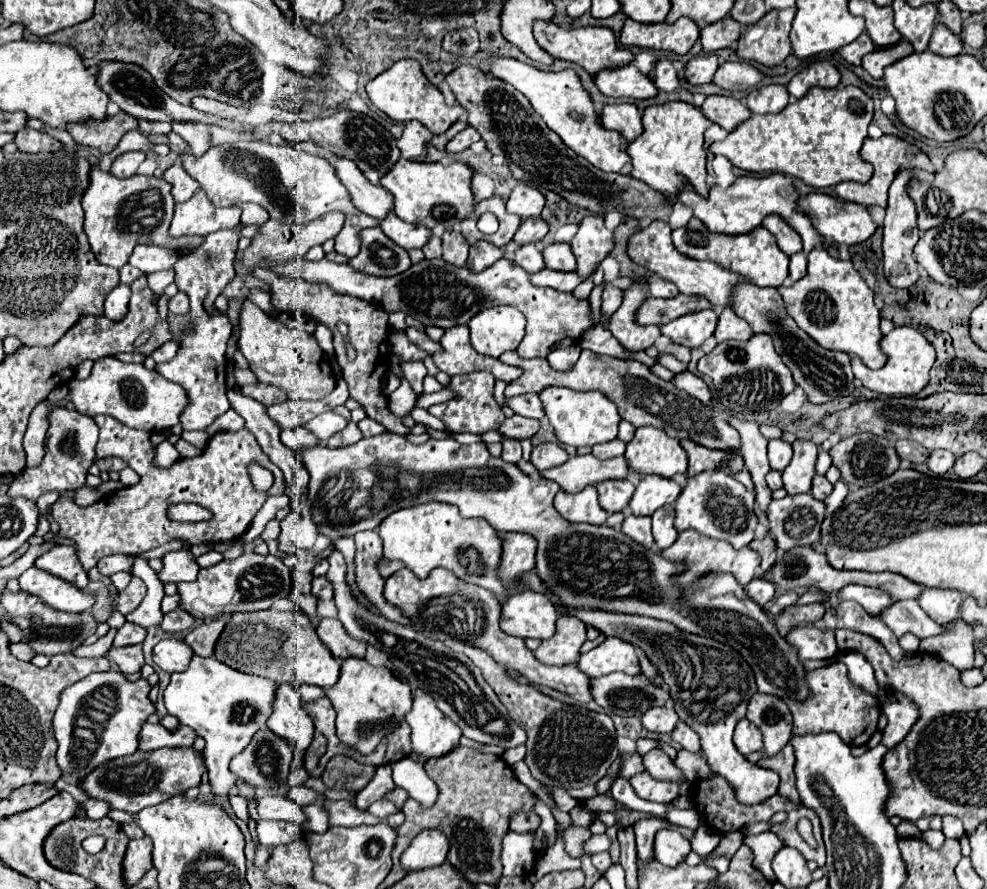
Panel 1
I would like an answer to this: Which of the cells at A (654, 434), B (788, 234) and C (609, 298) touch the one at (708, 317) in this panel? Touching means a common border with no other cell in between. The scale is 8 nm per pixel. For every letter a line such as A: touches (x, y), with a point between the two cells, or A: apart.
A: apart
B: apart
C: apart

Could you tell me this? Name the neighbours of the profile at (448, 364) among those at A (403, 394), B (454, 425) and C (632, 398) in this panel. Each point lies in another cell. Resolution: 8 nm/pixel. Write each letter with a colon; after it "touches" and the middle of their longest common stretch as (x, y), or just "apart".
A: apart
B: touches (476, 371)
C: touches (512, 365)

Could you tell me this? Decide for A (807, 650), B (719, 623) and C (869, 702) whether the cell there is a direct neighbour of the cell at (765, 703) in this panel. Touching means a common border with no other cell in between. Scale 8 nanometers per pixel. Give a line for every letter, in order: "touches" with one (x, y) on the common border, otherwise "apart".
A: apart
B: touches (771, 694)
C: touches (791, 715)

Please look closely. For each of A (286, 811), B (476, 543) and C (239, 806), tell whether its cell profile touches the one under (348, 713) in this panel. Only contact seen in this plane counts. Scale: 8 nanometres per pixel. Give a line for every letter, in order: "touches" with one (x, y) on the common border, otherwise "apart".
A: apart
B: apart
C: apart

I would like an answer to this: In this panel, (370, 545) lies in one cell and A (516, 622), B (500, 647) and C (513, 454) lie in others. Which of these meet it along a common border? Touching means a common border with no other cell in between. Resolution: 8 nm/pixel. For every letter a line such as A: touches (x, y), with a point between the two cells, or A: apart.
A: apart
B: touches (394, 605)
C: apart

